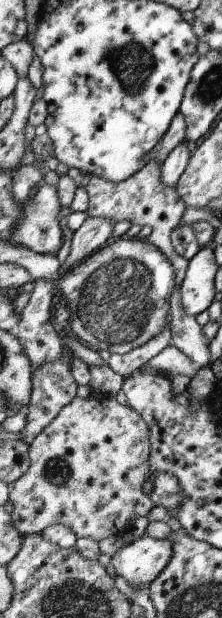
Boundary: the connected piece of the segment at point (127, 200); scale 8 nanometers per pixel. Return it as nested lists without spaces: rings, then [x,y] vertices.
[[[153,157],[147,167],[141,171],[136,171],[136,174],[132,175],[131,178],[124,179],[119,183],[92,176],[85,188],[88,191],[89,200],[88,209],[86,209],[88,217],[108,219],[115,224],[129,221],[140,228],[144,226],[152,228],[148,242],[159,248],[164,256],[171,261],[171,265],[174,267],[176,289],[181,289],[189,261],[176,253],[175,247],[171,243],[171,234],[182,221],[187,205],[184,204],[175,187],[168,187],[167,184],[163,183],[161,162]]]

